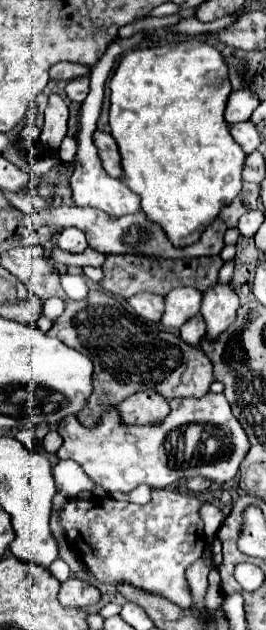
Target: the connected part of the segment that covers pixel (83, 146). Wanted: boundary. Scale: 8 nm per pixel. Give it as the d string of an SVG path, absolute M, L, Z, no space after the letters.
M138 32L130 38L116 38L110 44L110 50L106 50L106 54L102 54L102 58L92 66L90 72L90 94L82 104L82 112L80 112L80 132L78 132L78 152L76 152L76 164L74 164L74 174L70 178L70 188L72 188L72 200L76 206L90 206L90 208L98 208L104 210L110 216L124 216L124 214L134 214L140 210L138 206L138 198L134 192L130 192L130 188L124 186L124 182L120 178L112 178L104 172L102 164L100 164L100 156L98 150L92 142L92 134L96 130L96 122L100 116L100 106L102 106L102 94L104 94L104 82L114 66L114 60L124 54L128 48L134 48L142 38L146 36L146 32Z

